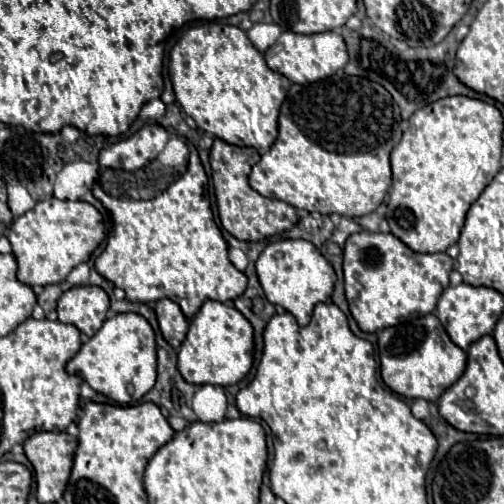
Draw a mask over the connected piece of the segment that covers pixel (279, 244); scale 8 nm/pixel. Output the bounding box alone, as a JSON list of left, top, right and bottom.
[256,239,336,325]

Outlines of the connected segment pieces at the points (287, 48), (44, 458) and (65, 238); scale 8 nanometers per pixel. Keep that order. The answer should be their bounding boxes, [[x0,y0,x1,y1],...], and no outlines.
[[264,31,348,83],[24,431,78,503],[6,197,104,285]]

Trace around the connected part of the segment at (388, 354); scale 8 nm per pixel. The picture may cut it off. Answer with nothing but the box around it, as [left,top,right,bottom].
[378,313,466,401]

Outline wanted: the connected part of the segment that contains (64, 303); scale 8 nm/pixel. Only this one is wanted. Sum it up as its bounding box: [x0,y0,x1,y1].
[58,285,110,337]

